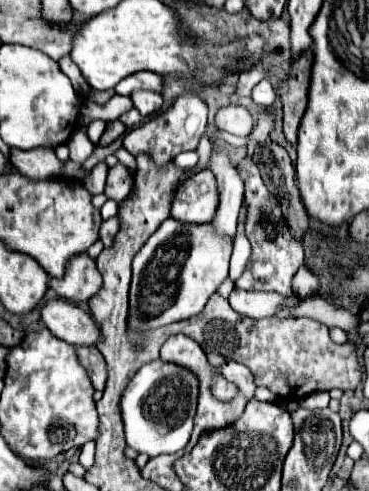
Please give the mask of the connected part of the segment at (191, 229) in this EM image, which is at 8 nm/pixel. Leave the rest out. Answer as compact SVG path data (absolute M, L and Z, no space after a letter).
M170 218L164 220L164 224L134 256L128 328L144 338L154 328L188 320L200 314L206 300L228 276L230 254L232 242L216 236L210 224L186 226Z

